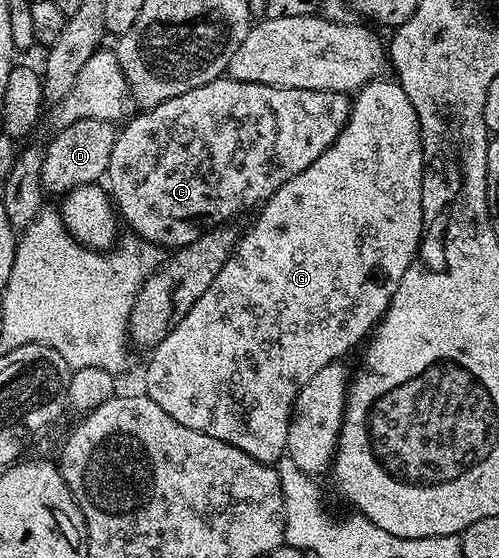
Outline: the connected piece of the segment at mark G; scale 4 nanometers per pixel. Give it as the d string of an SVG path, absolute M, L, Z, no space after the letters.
M381 77L355 92L351 104L352 112L348 115L342 133L338 133L336 140L324 150L318 161L306 165L306 169L302 169L298 177L282 185L282 189L273 193L259 208L261 211L256 224L245 235L243 232L239 236L226 265L222 265L222 269L218 269L218 277L210 281L210 289L206 289L206 293L202 293L198 301L194 301L186 317L178 321L175 329L157 347L151 348L149 355L152 356L144 371L143 390L148 398L162 405L162 409L166 409L166 413L170 413L170 417L174 417L178 425L186 425L186 429L198 429L198 433L218 437L218 441L226 441L263 463L275 464L285 454L288 421L292 406L296 403L296 394L300 392L302 385L306 385L306 381L310 381L310 377L314 377L318 369L326 369L326 365L343 360L347 351L354 350L356 346L359 348L369 338L370 332L384 315L384 310L390 305L392 294L398 289L398 281L402 281L406 269L410 269L420 247L420 237L424 233L424 142L420 136L416 110L414 105L410 105L410 97L406 97L399 83Z

